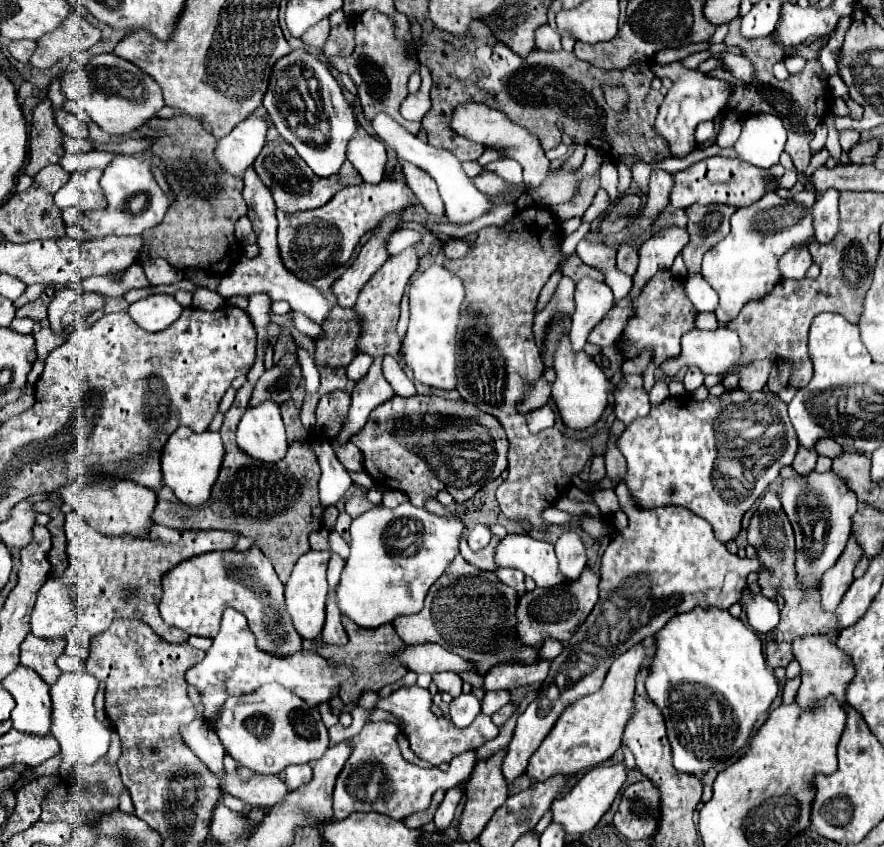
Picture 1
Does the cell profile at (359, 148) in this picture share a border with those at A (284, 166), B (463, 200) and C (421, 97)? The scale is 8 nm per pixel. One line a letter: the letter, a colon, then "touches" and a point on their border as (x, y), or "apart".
A: touches (355, 168)
B: touches (377, 138)
C: apart

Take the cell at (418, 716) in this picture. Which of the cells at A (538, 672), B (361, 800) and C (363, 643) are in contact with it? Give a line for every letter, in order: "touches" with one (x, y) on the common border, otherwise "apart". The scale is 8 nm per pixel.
A: apart
B: touches (462, 753)
C: touches (362, 692)

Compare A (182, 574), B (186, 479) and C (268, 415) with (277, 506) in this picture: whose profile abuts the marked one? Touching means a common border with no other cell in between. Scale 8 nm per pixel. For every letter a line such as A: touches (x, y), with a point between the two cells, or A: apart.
A: touches (271, 563)
B: touches (204, 501)
C: touches (251, 456)

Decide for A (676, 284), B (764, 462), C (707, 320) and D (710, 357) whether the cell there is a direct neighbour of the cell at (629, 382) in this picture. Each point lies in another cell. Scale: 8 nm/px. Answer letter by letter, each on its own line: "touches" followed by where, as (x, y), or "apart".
A: touches (643, 385)
B: touches (640, 417)
C: apart
D: apart

